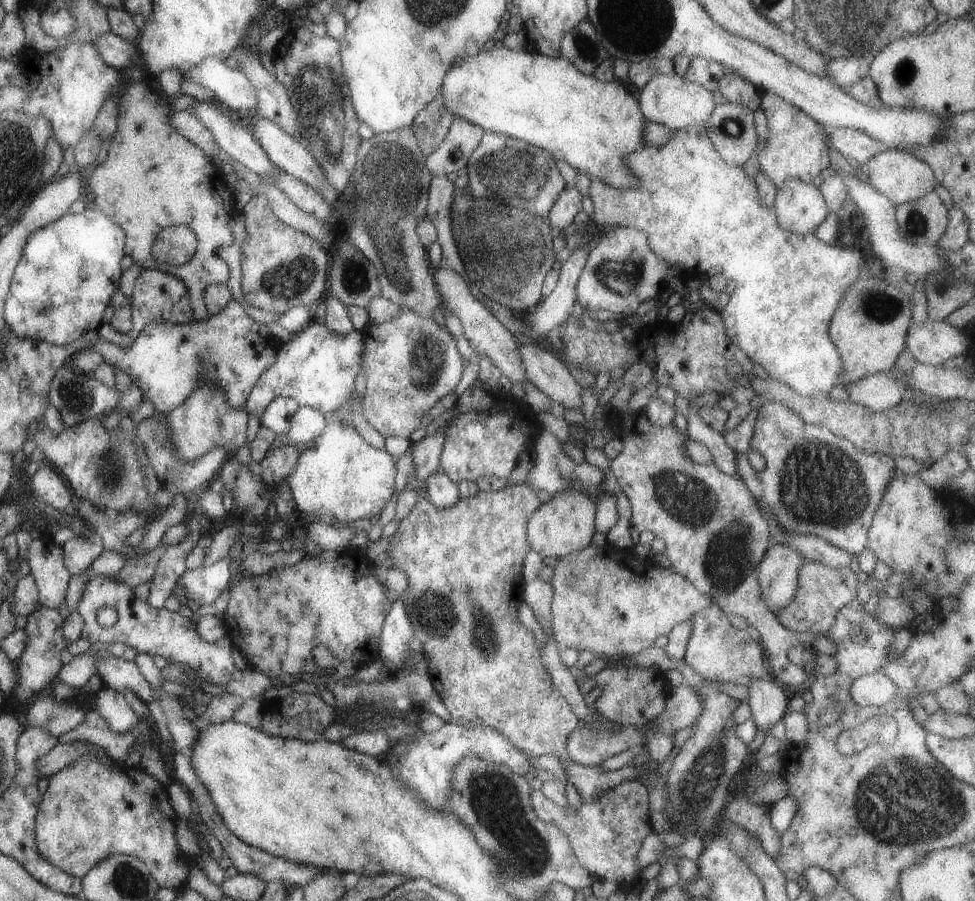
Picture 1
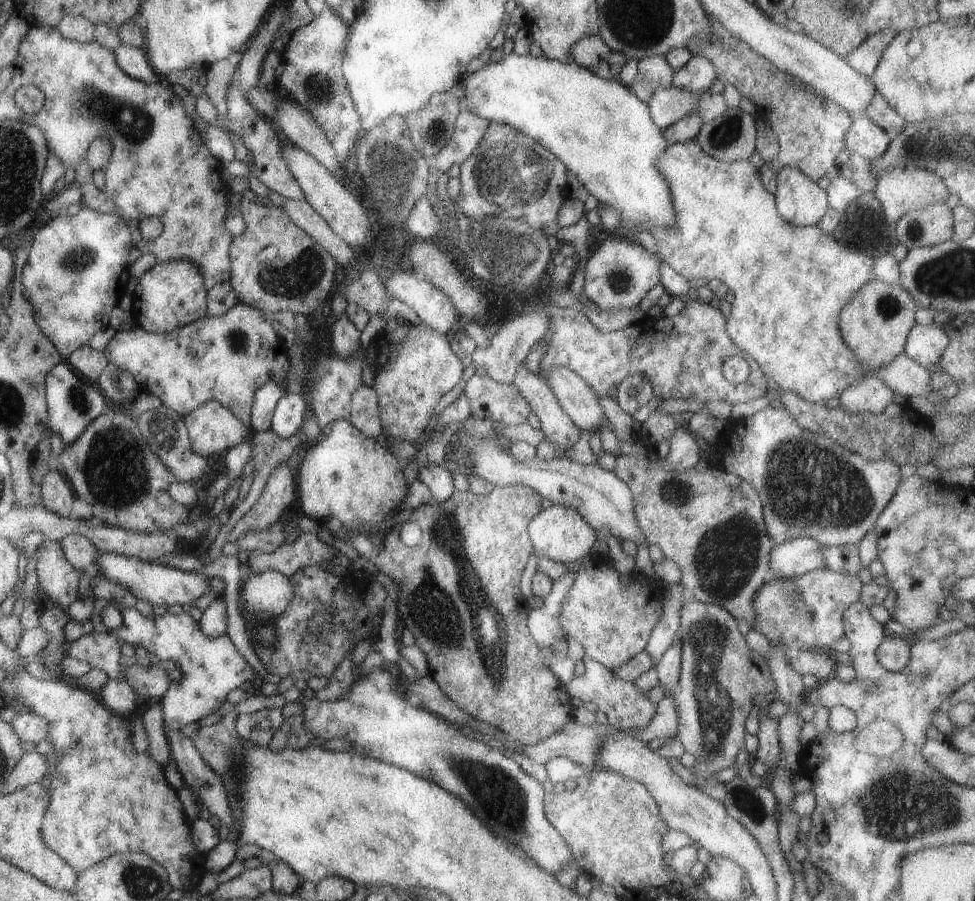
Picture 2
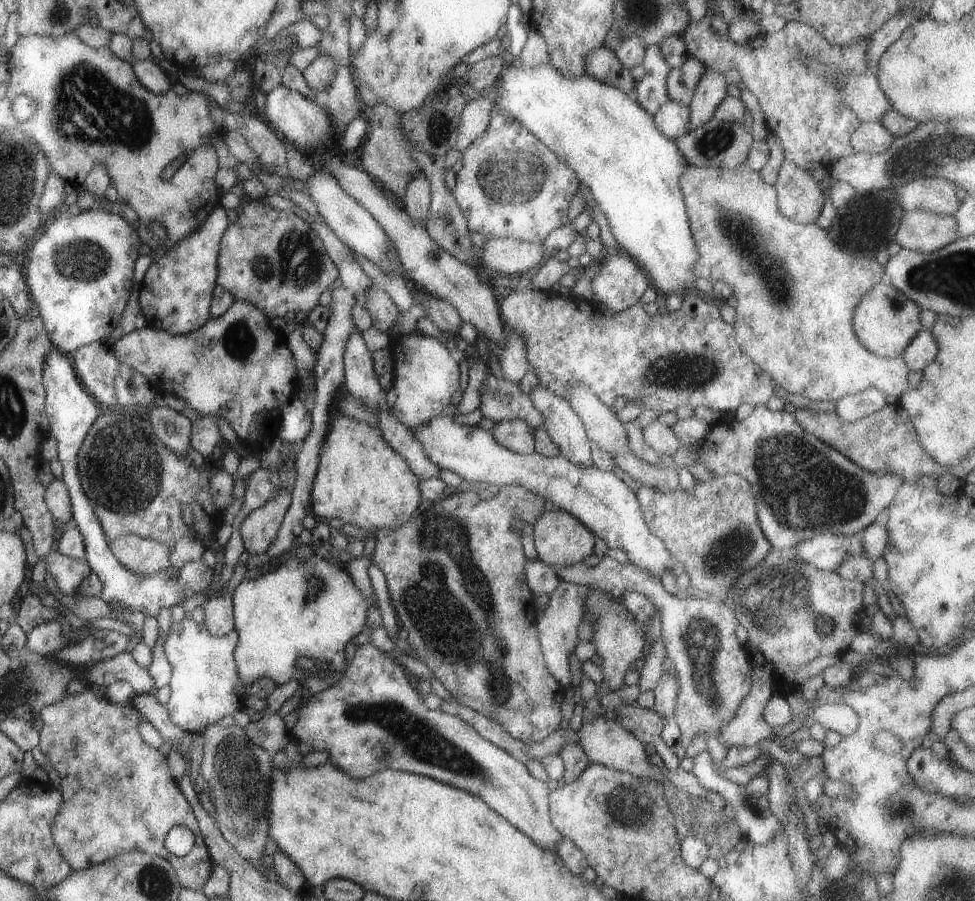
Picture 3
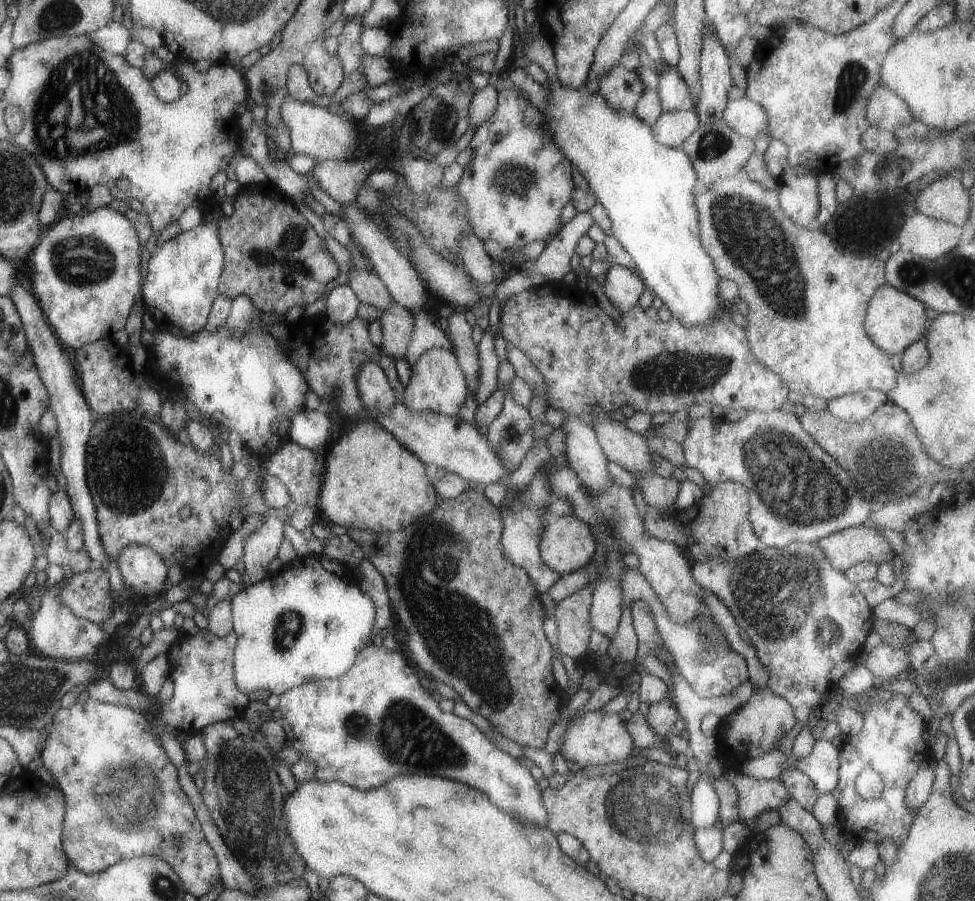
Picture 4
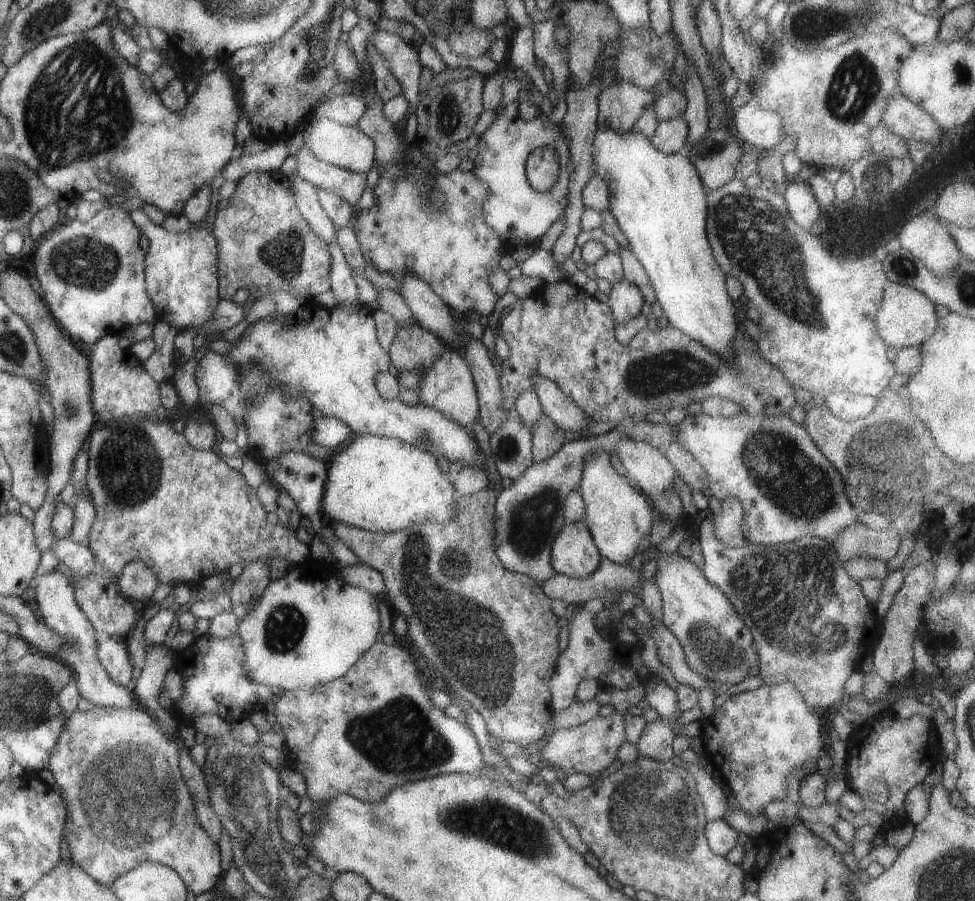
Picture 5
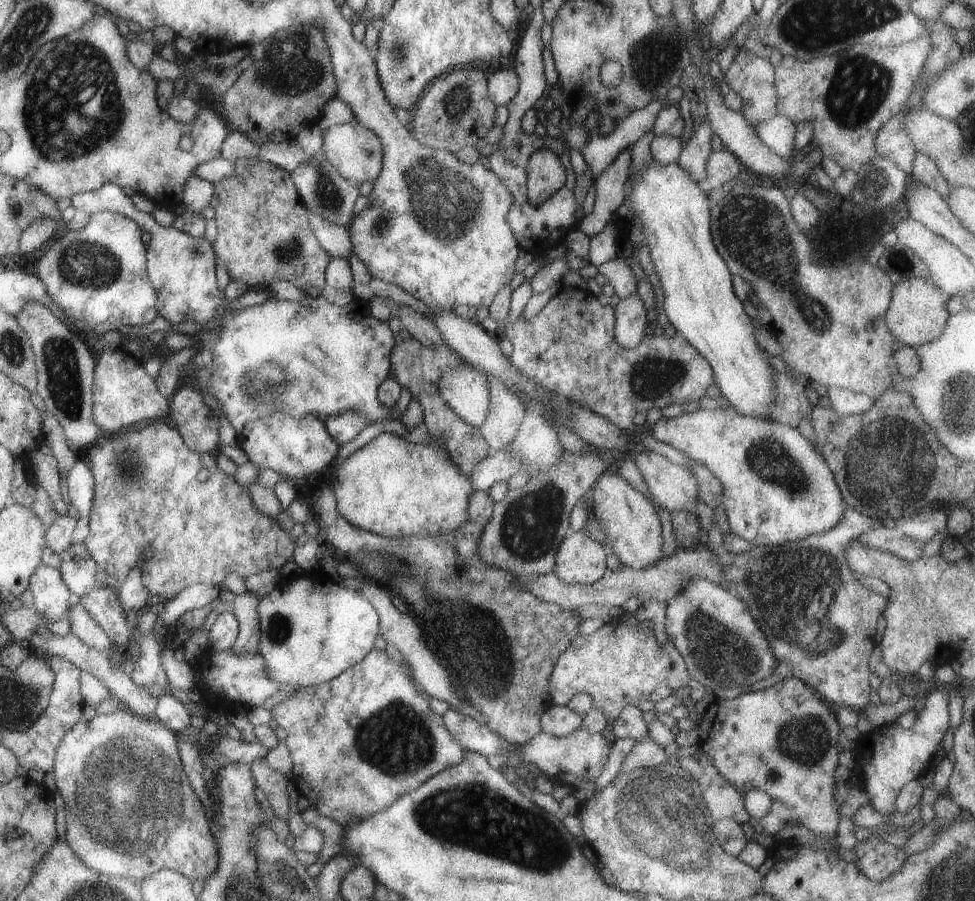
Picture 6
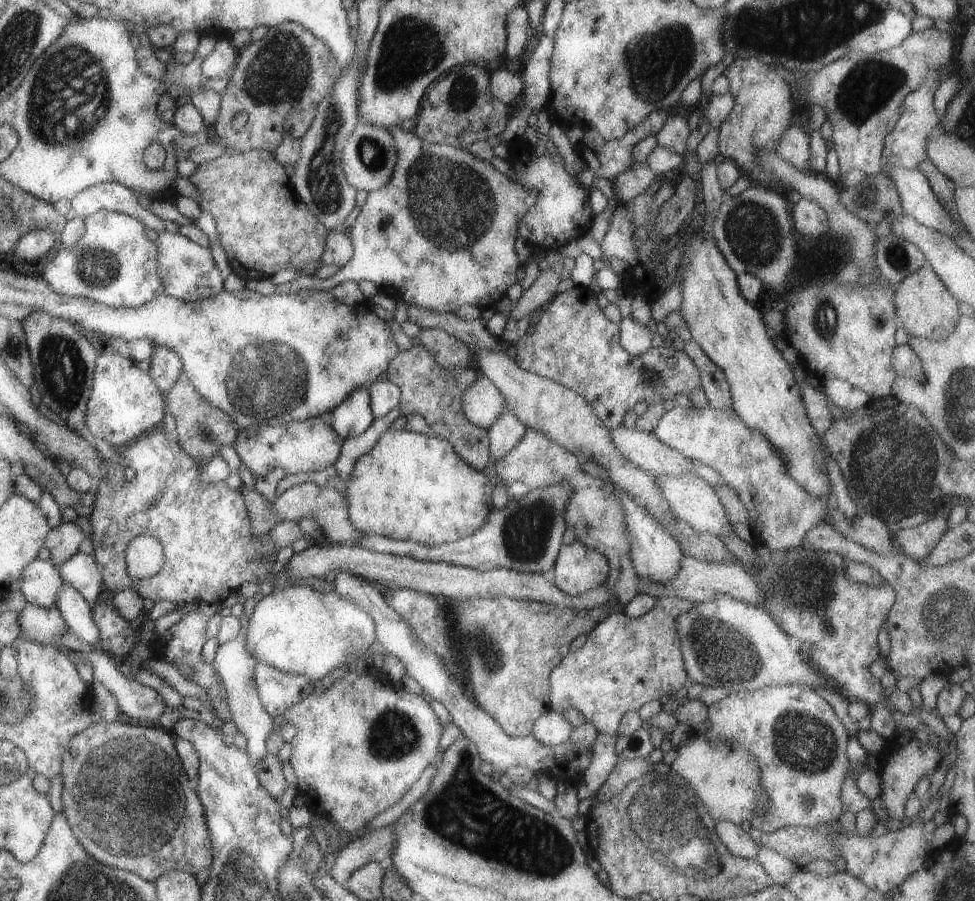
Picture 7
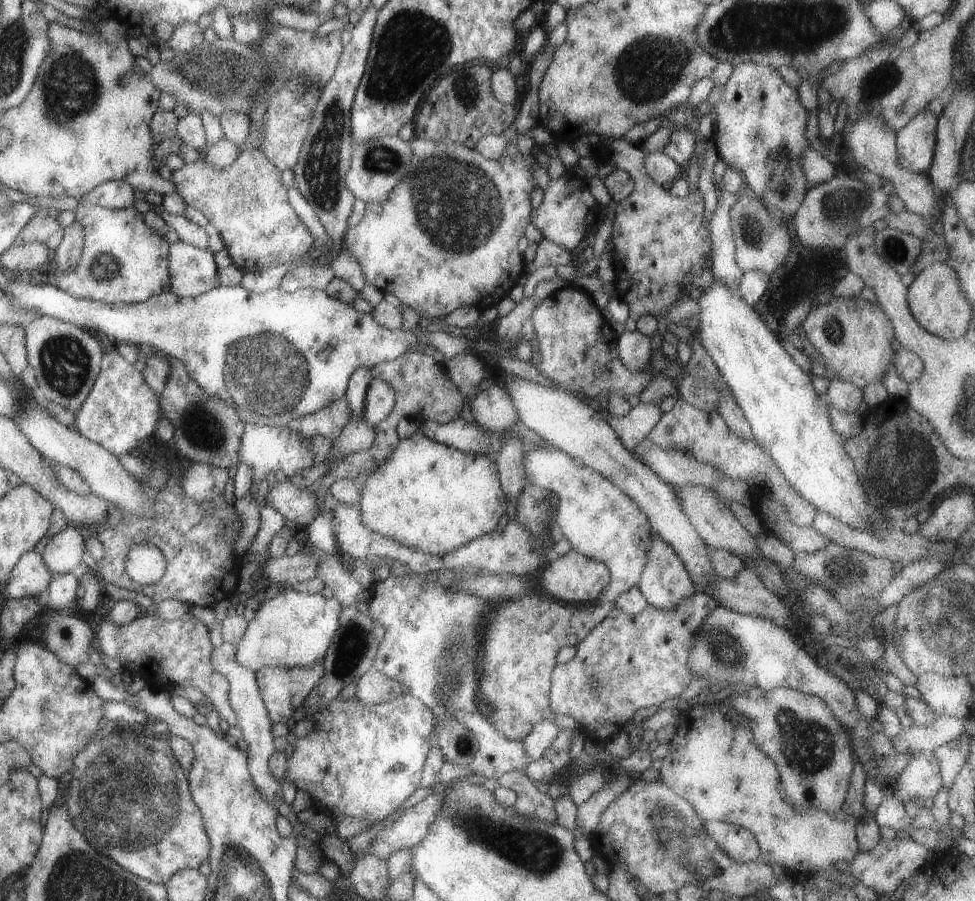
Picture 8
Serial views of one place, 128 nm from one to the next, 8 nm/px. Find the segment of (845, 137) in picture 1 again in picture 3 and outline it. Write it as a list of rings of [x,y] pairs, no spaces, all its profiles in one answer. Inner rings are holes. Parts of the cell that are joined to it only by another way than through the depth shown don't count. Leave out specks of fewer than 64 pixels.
[[[861,122],[851,138],[849,144],[855,153],[877,154],[885,150],[893,140],[888,128],[878,122]]]

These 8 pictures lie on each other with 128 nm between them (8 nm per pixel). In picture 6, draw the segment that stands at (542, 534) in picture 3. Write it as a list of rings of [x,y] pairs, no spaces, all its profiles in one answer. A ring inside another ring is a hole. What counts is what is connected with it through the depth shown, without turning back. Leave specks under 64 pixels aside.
[[[581,529],[566,534],[555,552],[552,571],[567,584],[591,584],[605,574],[604,548]]]

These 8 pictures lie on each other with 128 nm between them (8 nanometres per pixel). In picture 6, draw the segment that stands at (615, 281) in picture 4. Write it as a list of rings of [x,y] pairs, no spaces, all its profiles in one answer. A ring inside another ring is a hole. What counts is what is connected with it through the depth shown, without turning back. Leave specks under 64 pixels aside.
[[[636,294],[620,298],[617,306],[613,308],[613,312],[615,342],[628,349],[637,346],[643,340],[643,336],[648,333],[646,330],[648,321],[645,318],[646,310],[643,307],[643,302]]]

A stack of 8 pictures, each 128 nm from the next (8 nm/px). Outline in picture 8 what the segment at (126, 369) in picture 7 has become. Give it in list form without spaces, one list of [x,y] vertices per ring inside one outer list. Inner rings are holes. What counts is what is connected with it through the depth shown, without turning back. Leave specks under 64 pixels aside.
[[[114,350],[101,355],[99,374],[71,423],[81,436],[116,455],[130,452],[141,440],[153,436],[160,418],[157,396],[143,382],[143,376],[133,367],[133,362],[121,358]]]

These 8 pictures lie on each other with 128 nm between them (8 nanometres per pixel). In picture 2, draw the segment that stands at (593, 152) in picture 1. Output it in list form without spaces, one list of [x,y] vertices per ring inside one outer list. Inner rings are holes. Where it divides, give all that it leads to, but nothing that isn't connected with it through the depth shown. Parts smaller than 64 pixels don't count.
[[[502,54],[502,58],[497,61],[488,61],[481,68],[463,74],[457,82],[461,87],[462,92],[458,92],[459,100],[461,100],[462,110],[471,112],[474,116],[484,119],[487,123],[503,124],[513,128],[520,134],[531,138],[537,142],[542,148],[545,148],[554,158],[565,166],[565,169],[570,171],[577,181],[583,185],[587,193],[591,194],[596,202],[613,207],[618,212],[618,225],[625,226],[625,228],[633,229],[634,231],[645,230],[649,232],[651,228],[668,229],[673,223],[672,207],[670,204],[670,197],[668,187],[665,180],[657,173],[656,167],[653,167],[653,162],[656,161],[657,156],[668,146],[662,138],[661,131],[659,131],[651,122],[648,116],[647,106],[642,101],[639,101],[624,85],[611,78],[600,78],[596,75],[590,74],[587,70],[577,67],[573,62],[560,62],[546,57],[531,57],[528,54],[515,55]]]

